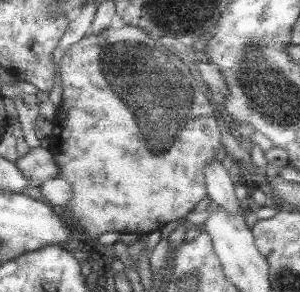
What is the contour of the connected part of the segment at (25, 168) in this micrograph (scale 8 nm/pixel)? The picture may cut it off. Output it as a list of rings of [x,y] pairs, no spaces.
[[[40,146],[20,158],[17,163],[30,183],[36,187],[43,186],[50,179],[59,177],[59,165],[50,148]]]

